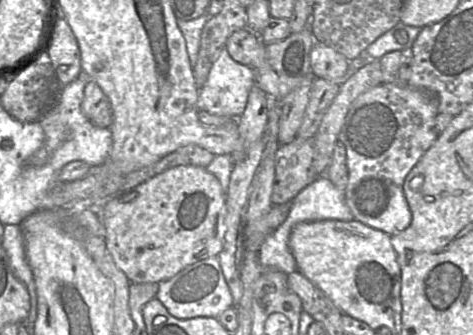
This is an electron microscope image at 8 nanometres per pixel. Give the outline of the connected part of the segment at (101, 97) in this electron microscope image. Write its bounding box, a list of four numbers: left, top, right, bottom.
[82,80,113,128]

